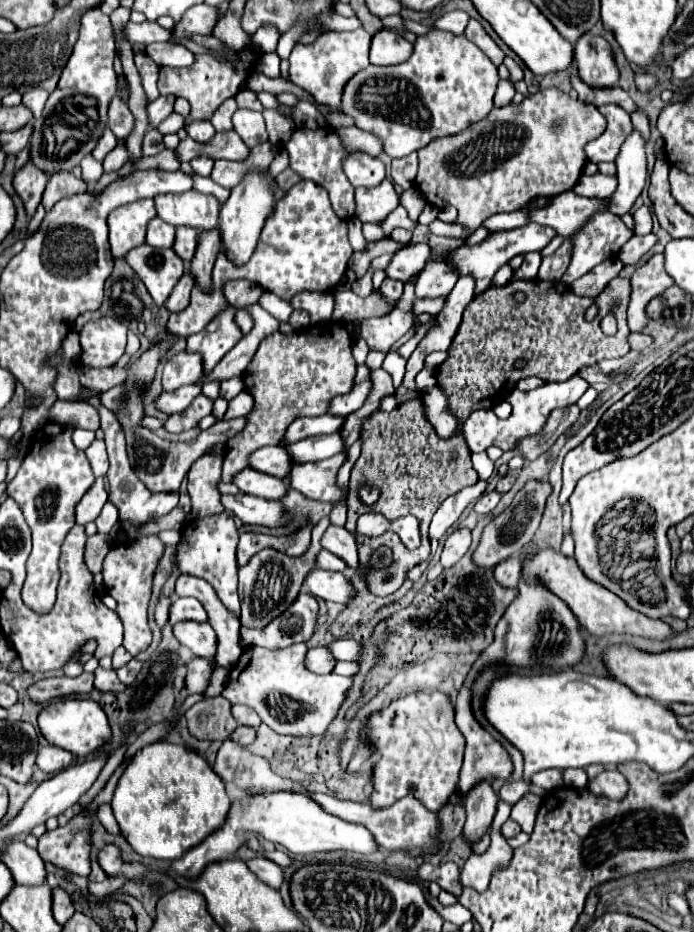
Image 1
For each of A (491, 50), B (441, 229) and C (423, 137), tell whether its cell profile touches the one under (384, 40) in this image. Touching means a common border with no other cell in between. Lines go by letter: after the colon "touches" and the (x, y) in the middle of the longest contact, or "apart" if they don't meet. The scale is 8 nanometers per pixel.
A: apart
B: apart
C: touches (396, 63)

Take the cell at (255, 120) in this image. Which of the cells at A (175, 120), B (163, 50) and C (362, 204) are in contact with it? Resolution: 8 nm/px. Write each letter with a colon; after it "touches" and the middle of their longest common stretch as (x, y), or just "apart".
A: apart
B: apart
C: apart

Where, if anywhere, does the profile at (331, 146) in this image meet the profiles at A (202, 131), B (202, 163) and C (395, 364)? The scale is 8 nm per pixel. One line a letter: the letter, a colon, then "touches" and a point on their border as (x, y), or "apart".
A: apart
B: apart
C: apart

